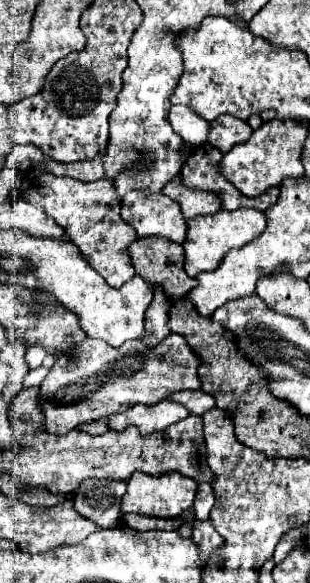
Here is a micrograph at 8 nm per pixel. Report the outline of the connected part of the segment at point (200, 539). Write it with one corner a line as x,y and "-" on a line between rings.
197,519
193,521
193,539
195,539
195,545
199,547
199,555
203,555
205,565
207,565
207,559
211,559
211,551
223,547
223,539
215,531
215,527
209,519
203,523
199,523

